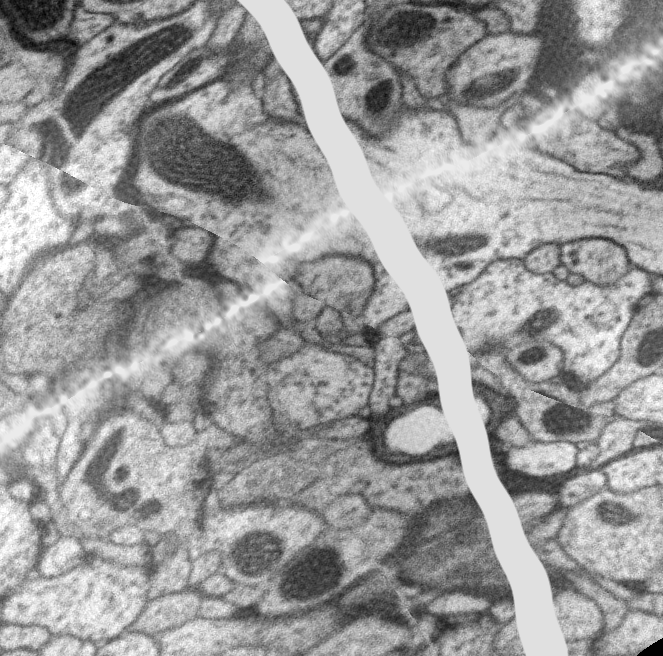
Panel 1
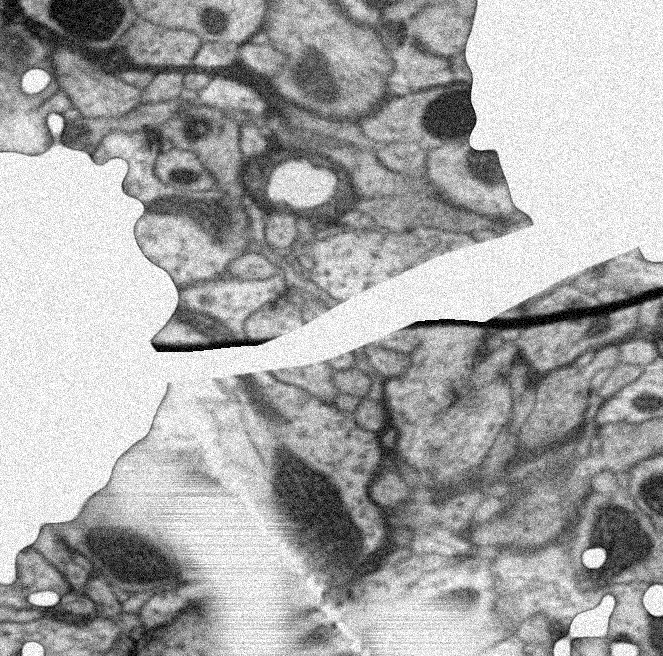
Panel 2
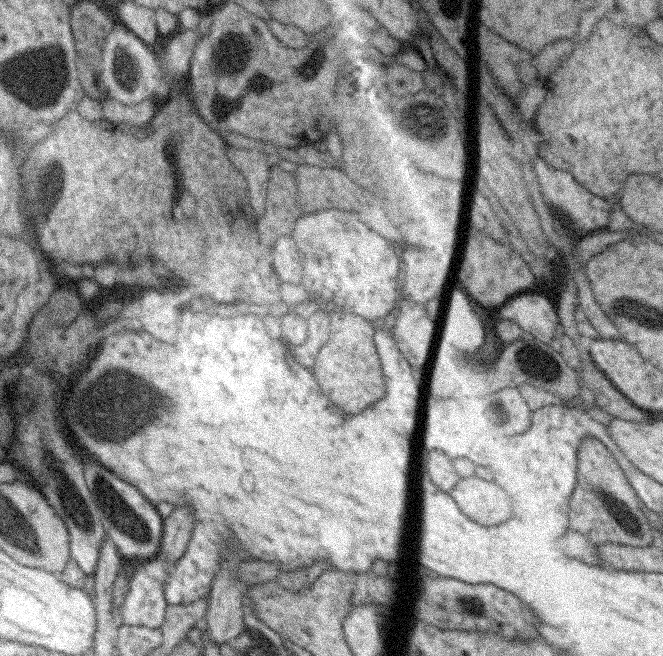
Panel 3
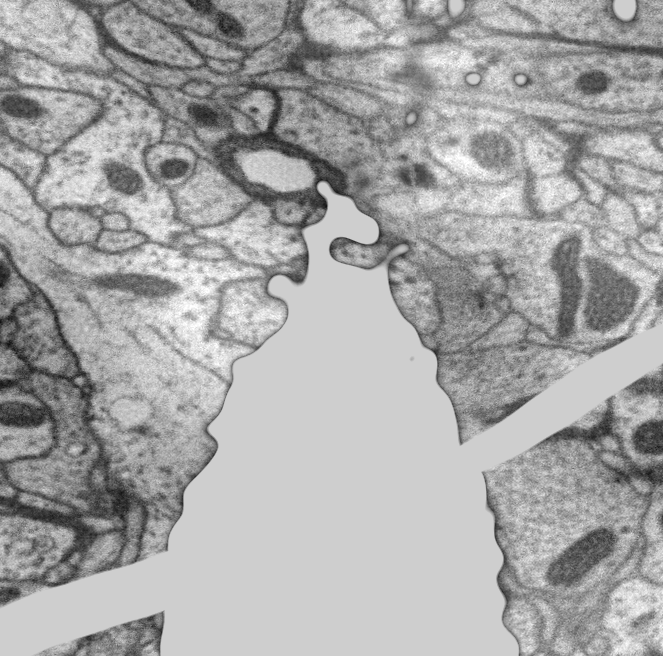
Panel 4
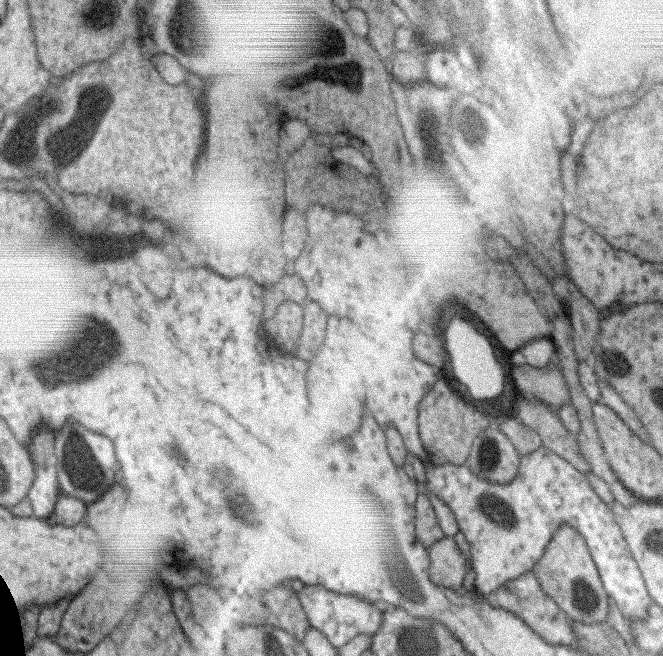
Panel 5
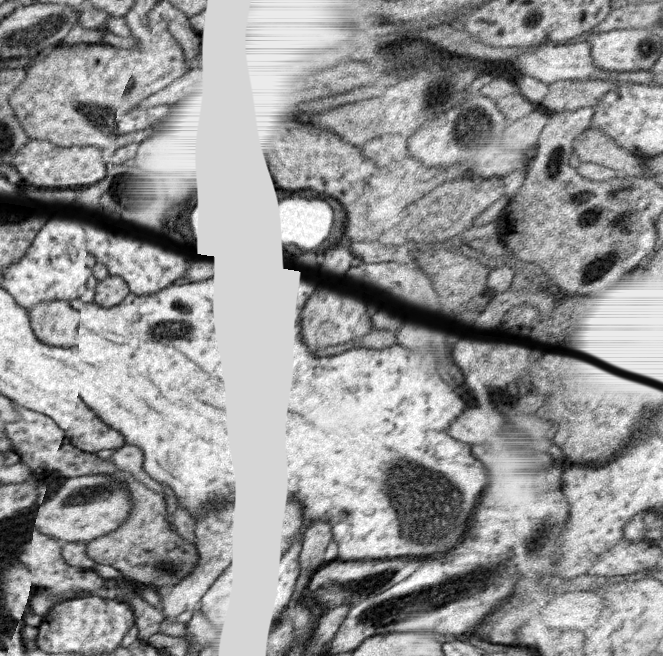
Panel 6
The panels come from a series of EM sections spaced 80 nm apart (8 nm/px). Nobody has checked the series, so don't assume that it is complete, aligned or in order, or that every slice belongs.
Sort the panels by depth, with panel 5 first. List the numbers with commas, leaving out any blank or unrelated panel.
5, 4, 3, 6, 1, 2

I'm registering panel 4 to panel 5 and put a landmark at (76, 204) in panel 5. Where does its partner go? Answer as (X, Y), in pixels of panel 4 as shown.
(506, 578)

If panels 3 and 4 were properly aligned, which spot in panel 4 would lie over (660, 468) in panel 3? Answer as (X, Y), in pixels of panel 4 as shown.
(59, 56)

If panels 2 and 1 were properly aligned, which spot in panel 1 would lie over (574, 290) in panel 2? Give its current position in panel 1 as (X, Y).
(161, 519)

